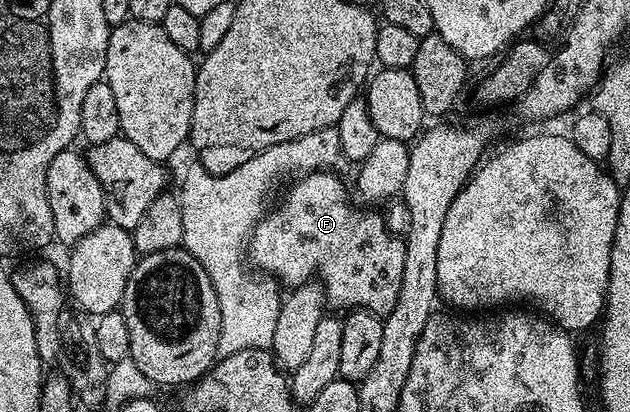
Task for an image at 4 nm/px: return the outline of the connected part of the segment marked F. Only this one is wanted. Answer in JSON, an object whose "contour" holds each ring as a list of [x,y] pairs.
{"contour":[[[316,172],[296,177],[292,181],[295,183],[284,192],[279,207],[277,202],[255,225],[255,232],[249,243],[250,265],[287,288],[312,281],[317,276],[314,274],[319,274],[317,278],[326,291],[328,307],[336,306],[342,312],[358,308],[380,316],[389,315],[393,312],[393,304],[397,304],[399,299],[401,272],[405,272],[403,238],[387,227],[386,220],[375,211],[378,209],[355,210],[350,196],[347,195],[346,184],[337,175],[335,172]]]}

